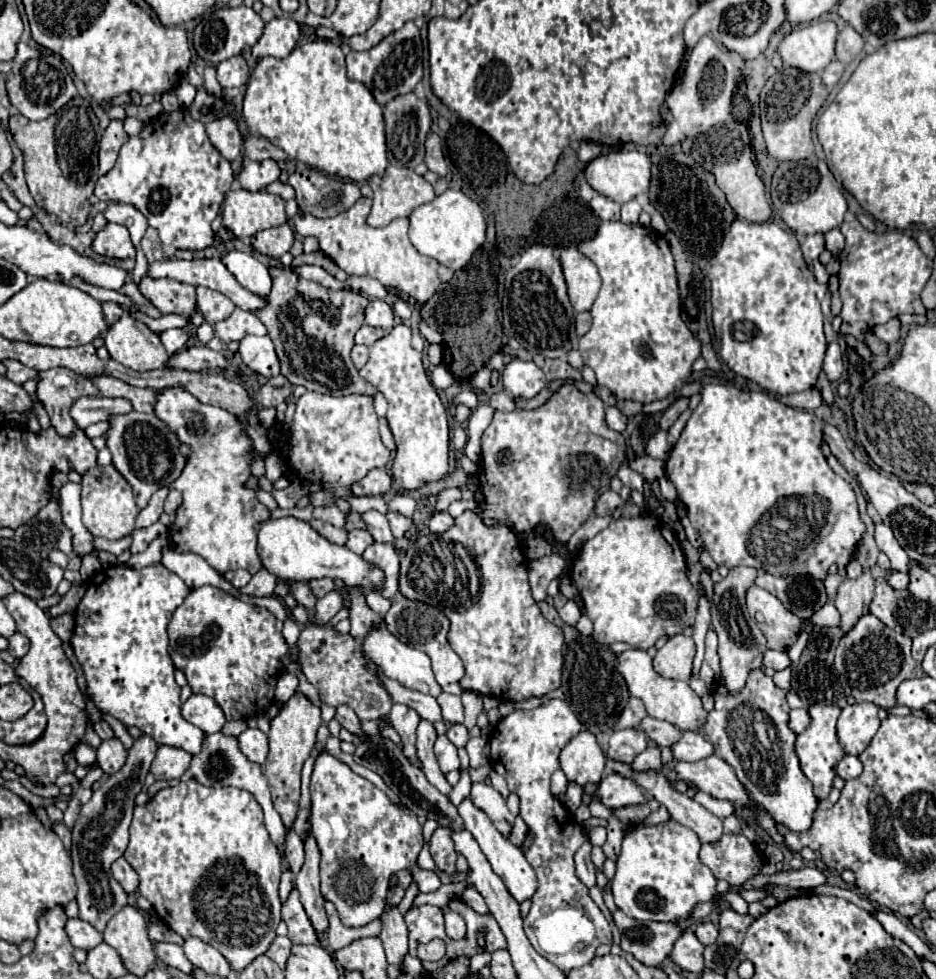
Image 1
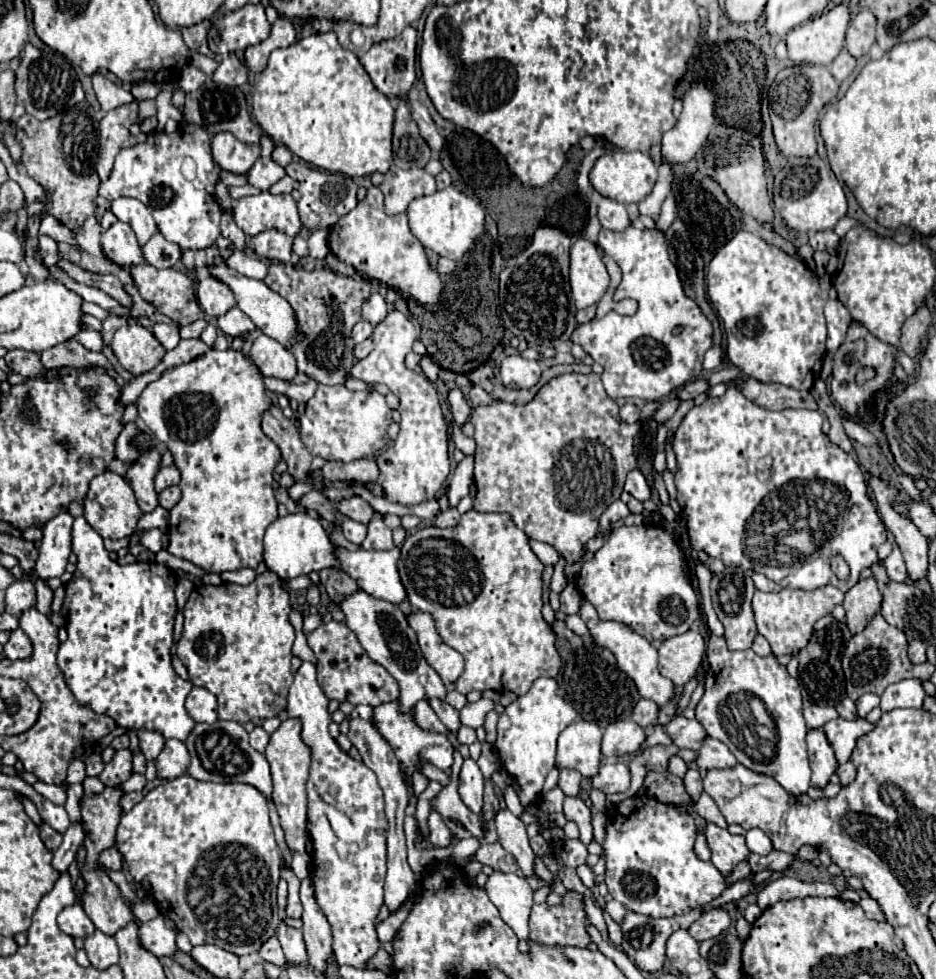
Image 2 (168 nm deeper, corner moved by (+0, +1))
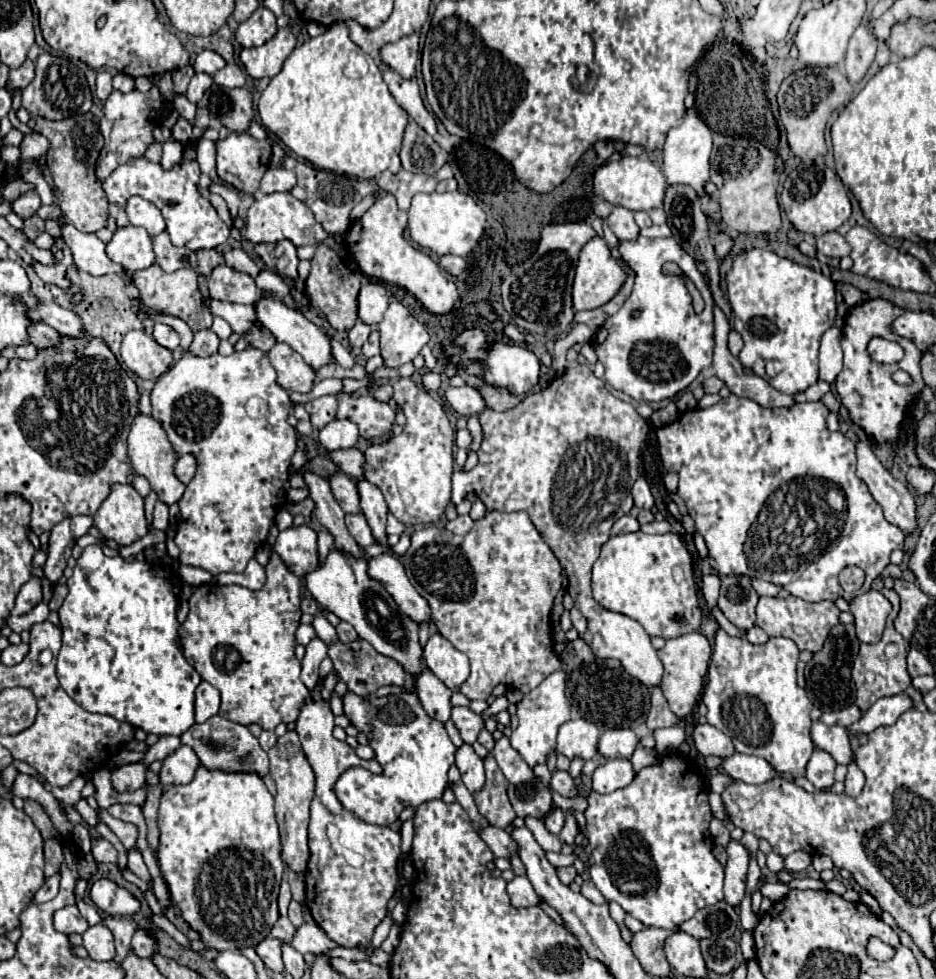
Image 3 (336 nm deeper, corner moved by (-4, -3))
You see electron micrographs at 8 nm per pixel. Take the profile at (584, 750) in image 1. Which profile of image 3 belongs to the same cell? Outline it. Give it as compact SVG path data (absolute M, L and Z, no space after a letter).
M576 718L576 720L568 720L566 724L562 724L562 728L558 730L558 738L556 738L556 750L564 756L572 758L584 758L590 760L598 750L598 738L600 738L600 730L596 728L596 724L586 722L584 718Z

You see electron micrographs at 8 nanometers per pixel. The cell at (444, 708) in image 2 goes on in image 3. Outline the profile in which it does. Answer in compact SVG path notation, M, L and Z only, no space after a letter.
M462 706L454 708L452 720L462 734L462 740L468 742L468 744L474 744L476 738L478 738L478 732L484 728L482 716L478 716L476 712L470 712L470 708L462 708Z

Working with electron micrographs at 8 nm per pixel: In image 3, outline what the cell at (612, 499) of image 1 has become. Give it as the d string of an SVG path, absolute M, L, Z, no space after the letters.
M630 514L618 518L612 526L612 536L618 536L618 534L628 534L628 532L638 532L640 530L640 524L636 518L632 518Z

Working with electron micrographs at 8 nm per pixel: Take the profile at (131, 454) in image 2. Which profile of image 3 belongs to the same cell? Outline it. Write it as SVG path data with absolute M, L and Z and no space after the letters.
M138 414L134 418L132 430L128 436L128 456L130 456L134 472L144 476L150 482L152 490L158 494L158 500L162 500L164 504L170 506L182 498L186 486L174 476L174 464L176 464L178 454L174 452L170 440L166 436L166 430L162 428L162 424L158 424L158 420L154 420L152 416L144 416L144 414Z

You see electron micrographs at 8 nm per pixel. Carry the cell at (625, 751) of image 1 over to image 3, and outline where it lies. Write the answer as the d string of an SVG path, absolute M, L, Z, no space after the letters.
M628 728L606 730L598 742L598 754L604 758L630 758L638 746L638 736Z

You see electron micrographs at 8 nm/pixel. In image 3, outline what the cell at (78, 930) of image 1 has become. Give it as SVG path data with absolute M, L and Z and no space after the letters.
M66 906L54 912L54 928L62 934L72 934L72 932L84 934L84 930L88 928L88 922L80 916L76 906Z

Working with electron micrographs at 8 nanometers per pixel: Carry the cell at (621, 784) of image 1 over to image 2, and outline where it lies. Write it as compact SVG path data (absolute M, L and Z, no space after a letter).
M624 762L602 764L598 776L592 780L594 788L600 788L604 794L626 792L630 788L630 772Z

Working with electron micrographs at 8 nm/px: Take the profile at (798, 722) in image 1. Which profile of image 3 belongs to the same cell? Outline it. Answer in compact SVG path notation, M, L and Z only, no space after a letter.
M848 706L848 708L844 708L844 710L840 710L840 712L830 712L830 714L824 714L820 720L824 722L824 724L838 724L838 726L850 726L850 724L854 724L854 722L858 722L862 718L862 712L860 712L860 708L858 706Z

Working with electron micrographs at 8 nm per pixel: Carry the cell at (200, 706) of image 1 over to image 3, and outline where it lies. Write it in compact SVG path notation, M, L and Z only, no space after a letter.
M200 682L196 688L196 722L206 722L210 716L216 716L220 708L220 692L208 684Z

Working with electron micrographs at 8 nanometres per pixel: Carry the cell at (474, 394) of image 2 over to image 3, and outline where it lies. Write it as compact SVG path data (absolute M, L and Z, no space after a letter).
M462 386L462 388L448 388L446 394L444 394L446 402L460 414L460 416L474 416L474 414L480 414L486 404L480 396L480 392L472 386Z

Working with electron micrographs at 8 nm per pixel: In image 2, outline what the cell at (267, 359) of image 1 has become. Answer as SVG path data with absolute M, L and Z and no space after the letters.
M260 334L252 342L250 356L264 376L274 376L280 380L292 380L296 376L294 356L278 340L266 334Z

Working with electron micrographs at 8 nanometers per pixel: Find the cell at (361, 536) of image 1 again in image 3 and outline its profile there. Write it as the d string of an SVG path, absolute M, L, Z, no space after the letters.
M346 514L346 526L360 548L368 548L370 544L376 542L374 534L370 532L370 526L366 524L366 518L362 514Z

